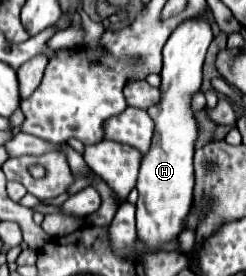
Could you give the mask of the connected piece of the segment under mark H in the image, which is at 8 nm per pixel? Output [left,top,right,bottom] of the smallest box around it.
[137,16,213,252]

